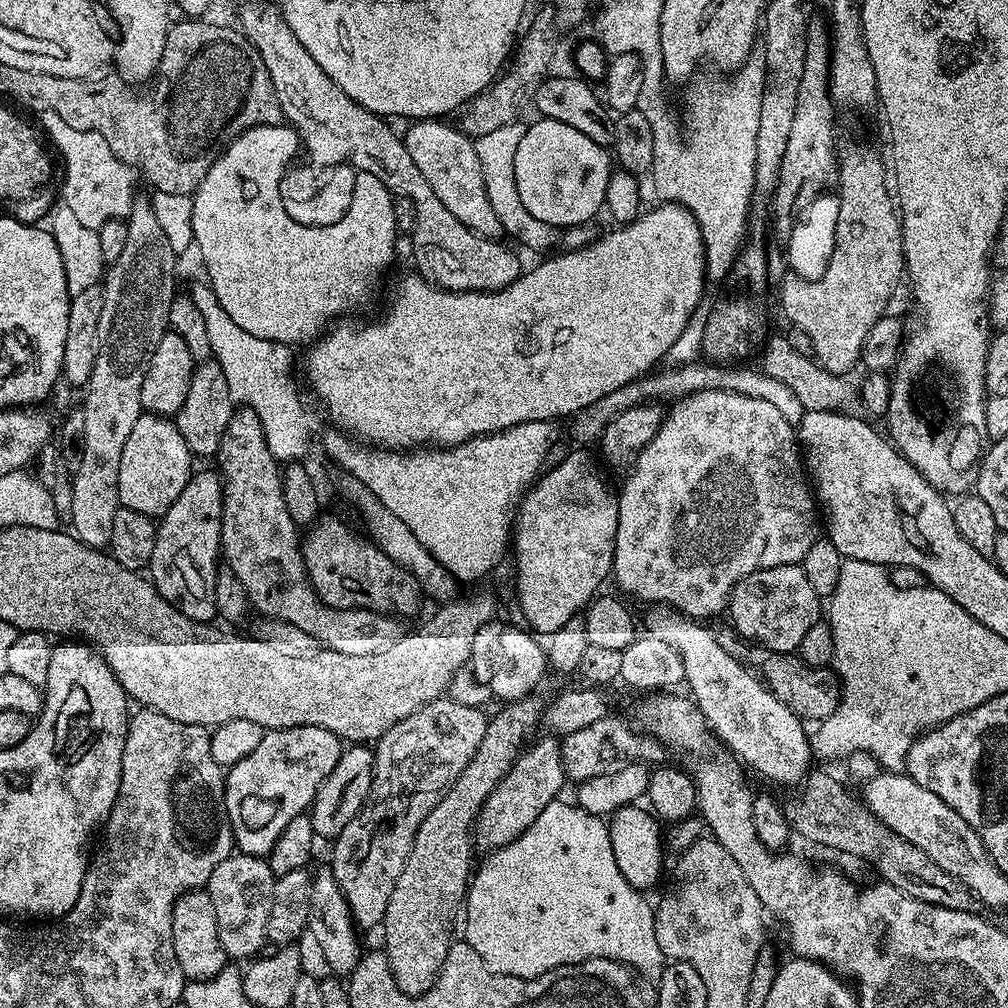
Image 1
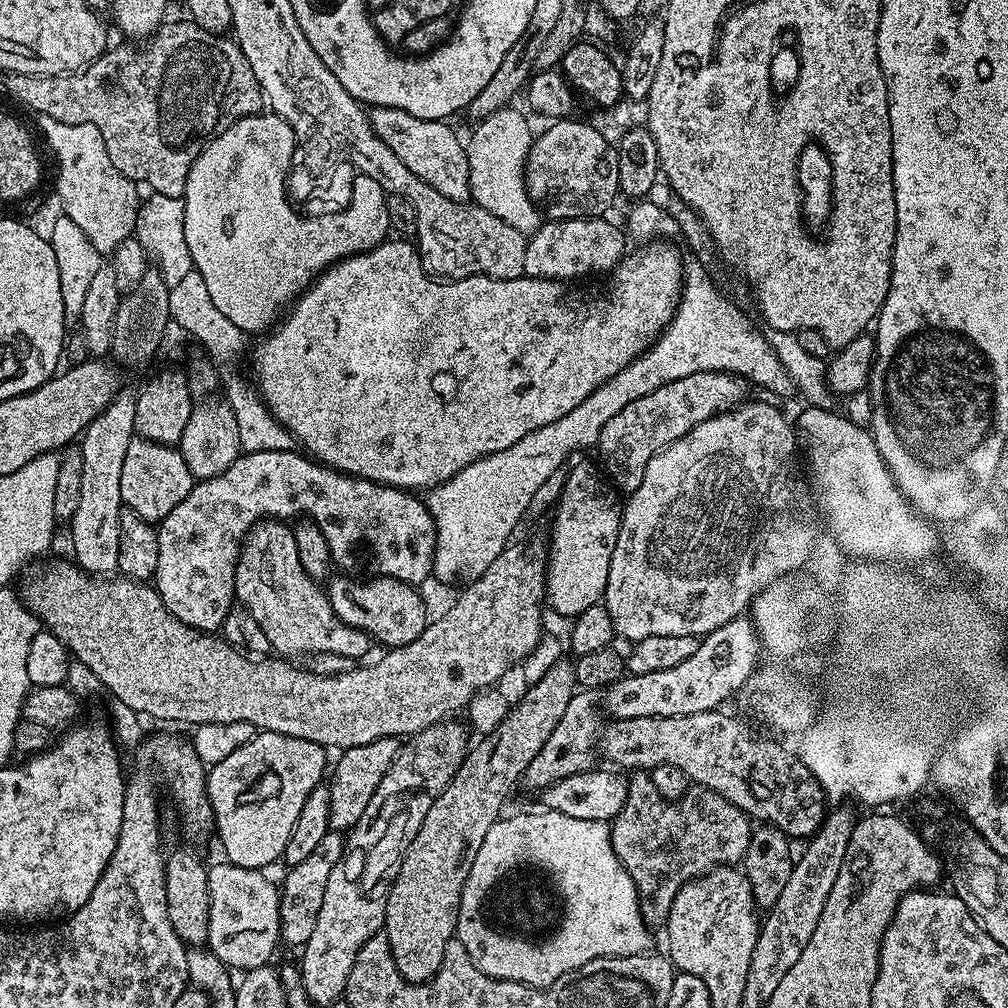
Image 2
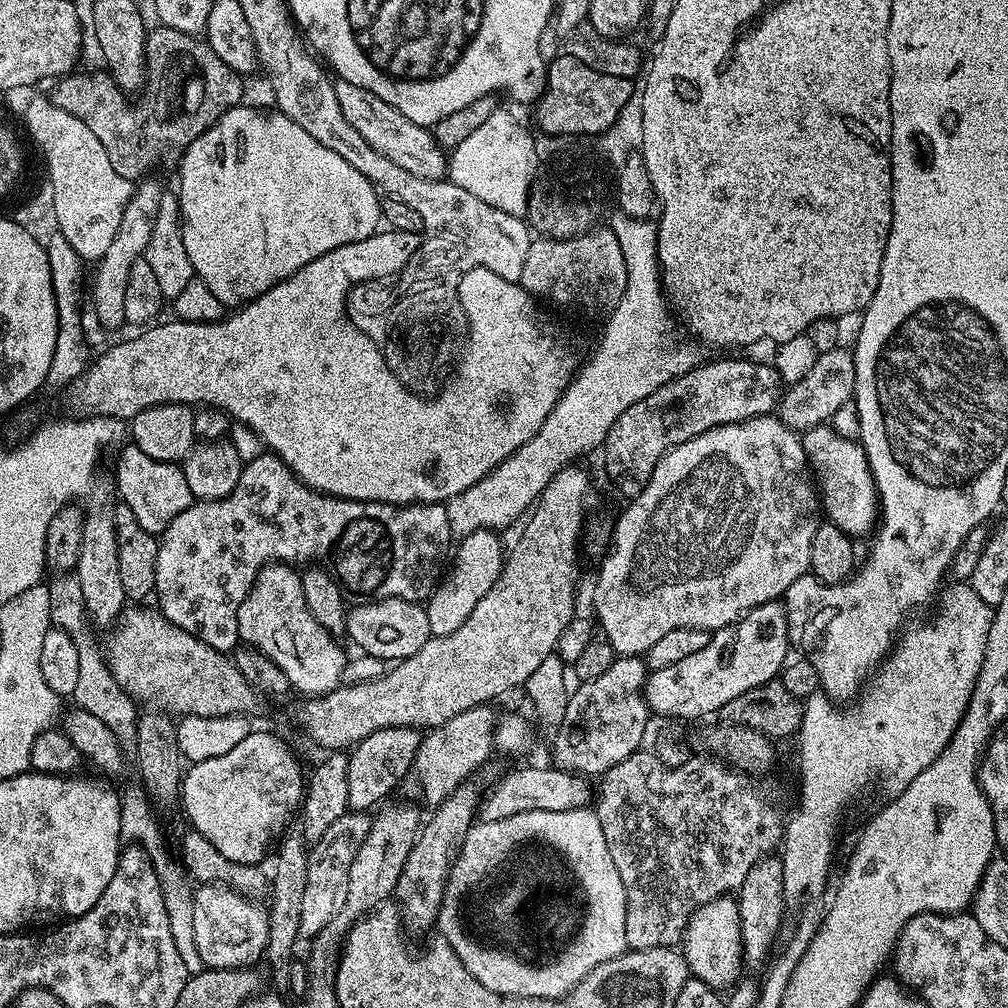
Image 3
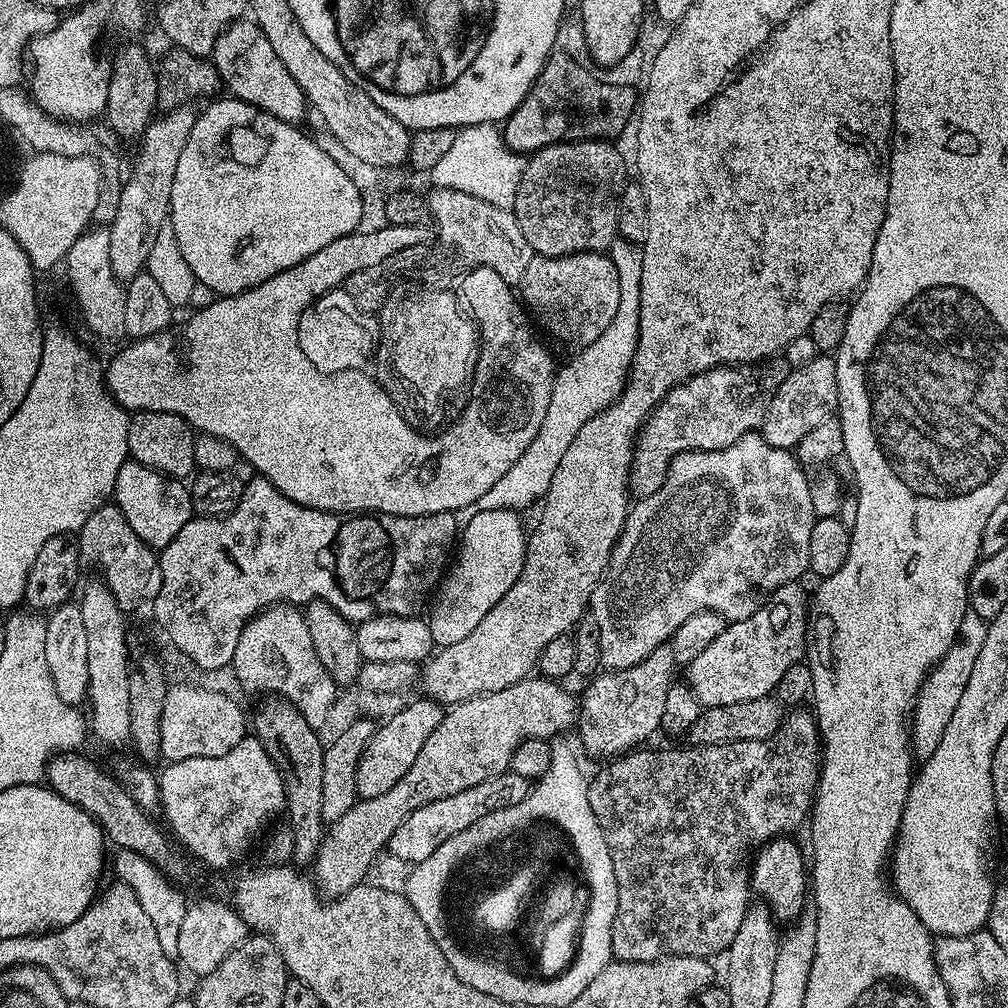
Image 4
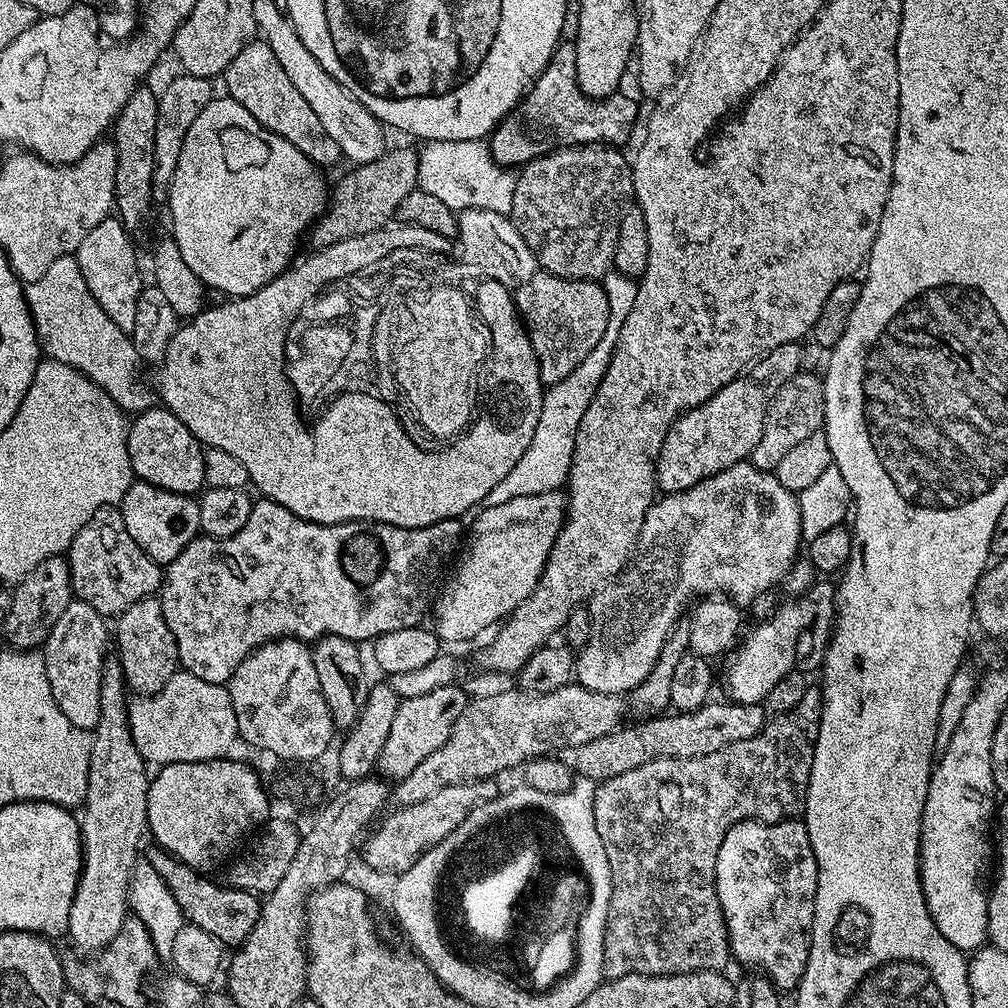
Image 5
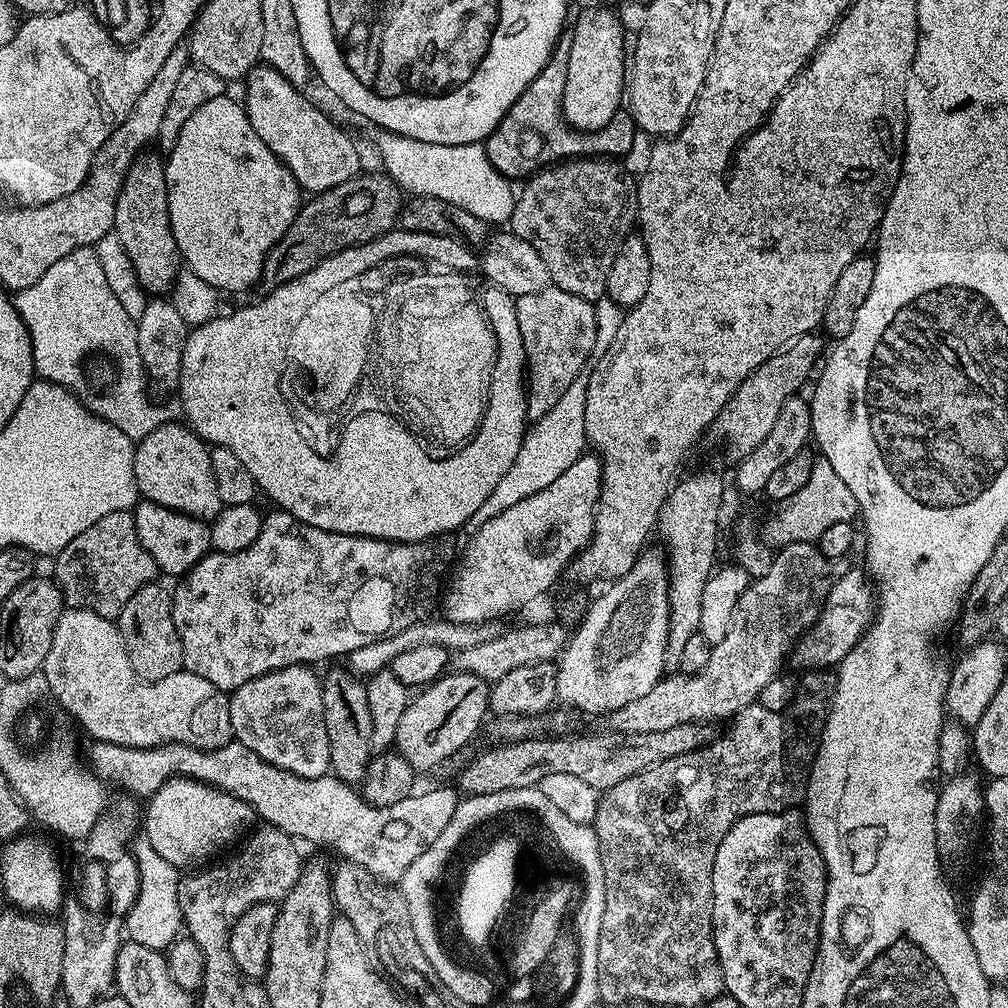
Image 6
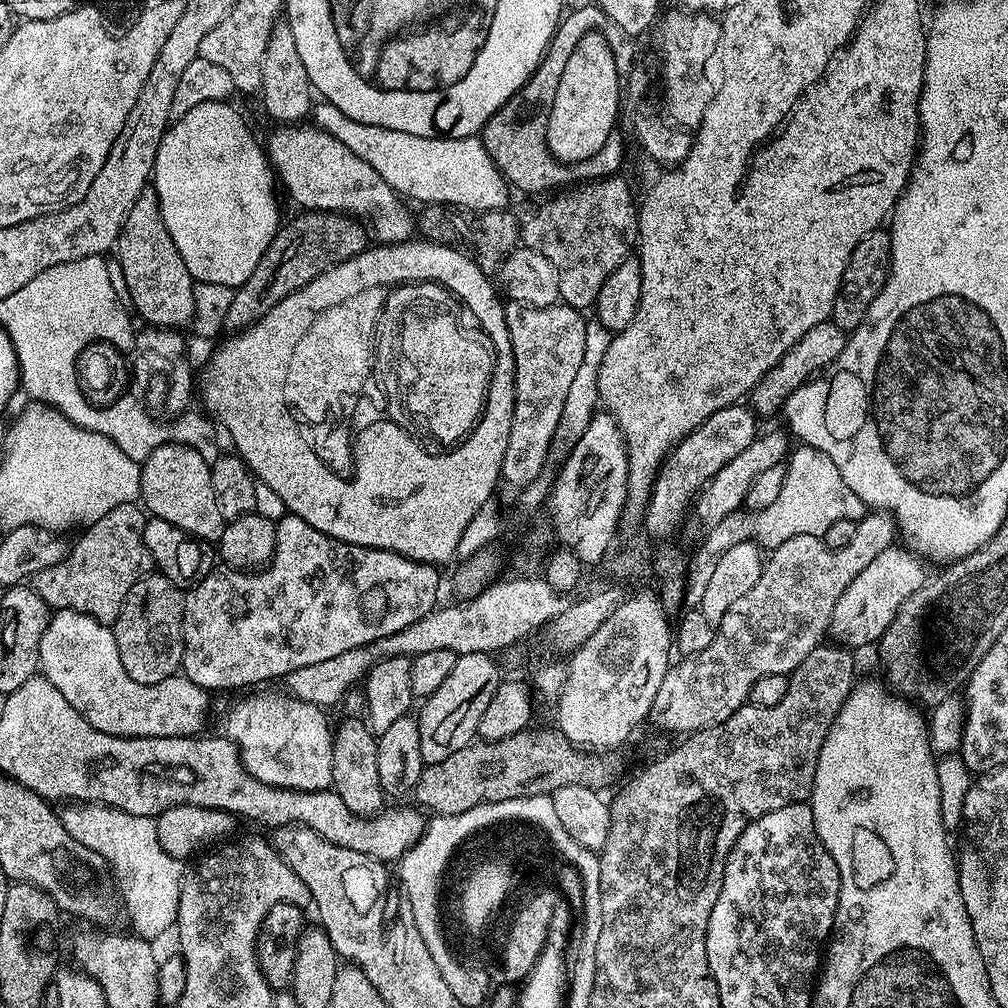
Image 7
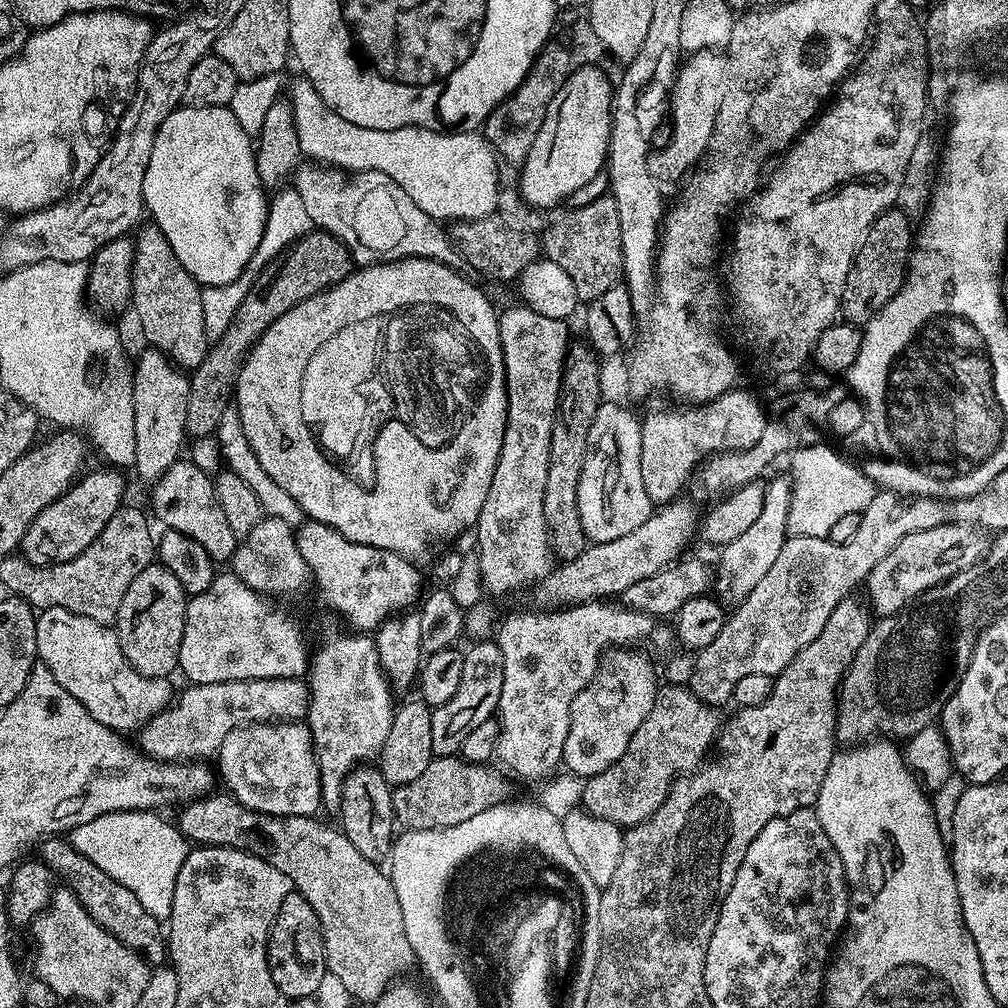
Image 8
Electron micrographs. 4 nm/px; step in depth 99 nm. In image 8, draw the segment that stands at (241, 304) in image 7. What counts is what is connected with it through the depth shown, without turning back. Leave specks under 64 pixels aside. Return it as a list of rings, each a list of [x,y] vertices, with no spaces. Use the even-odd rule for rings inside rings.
[[[313,230],[288,247],[287,252],[261,268],[253,279],[252,288],[242,300],[242,306],[234,314],[226,334],[211,341],[208,356],[197,368],[191,369],[188,385],[190,398],[186,398],[186,433],[189,437],[199,438],[213,435],[222,422],[222,414],[230,406],[230,397],[236,387],[236,375],[240,365],[252,345],[273,322],[286,310],[314,298],[314,294],[326,291],[330,286],[342,282],[354,270],[352,258],[346,246],[329,232]]]

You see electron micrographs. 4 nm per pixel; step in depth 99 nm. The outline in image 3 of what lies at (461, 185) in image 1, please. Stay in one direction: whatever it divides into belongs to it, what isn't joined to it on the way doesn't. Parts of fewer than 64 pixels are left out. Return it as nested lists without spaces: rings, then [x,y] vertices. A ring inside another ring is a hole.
[[[337,79],[335,81],[338,106],[342,106],[342,118],[362,134],[378,154],[386,154],[390,162],[402,166],[402,170],[410,170],[410,174],[418,174],[418,178],[431,180],[445,179],[448,170],[448,156],[440,143],[433,138],[431,131],[418,122],[410,122],[406,114],[394,110],[382,98],[370,94],[370,90],[362,90],[362,86],[354,86],[354,82]]]

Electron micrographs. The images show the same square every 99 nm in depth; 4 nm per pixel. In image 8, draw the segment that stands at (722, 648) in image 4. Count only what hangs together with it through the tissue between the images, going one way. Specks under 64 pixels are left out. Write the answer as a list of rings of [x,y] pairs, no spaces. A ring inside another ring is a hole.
[[[943,524],[934,526],[934,530],[906,534],[906,538],[902,538],[902,542],[898,542],[898,546],[894,546],[894,550],[890,550],[874,570],[870,570],[866,600],[871,611],[880,618],[892,616],[913,603],[927,588],[937,588],[942,582],[954,578],[954,574],[977,564],[990,543],[989,537],[983,535],[987,536],[971,524]]]

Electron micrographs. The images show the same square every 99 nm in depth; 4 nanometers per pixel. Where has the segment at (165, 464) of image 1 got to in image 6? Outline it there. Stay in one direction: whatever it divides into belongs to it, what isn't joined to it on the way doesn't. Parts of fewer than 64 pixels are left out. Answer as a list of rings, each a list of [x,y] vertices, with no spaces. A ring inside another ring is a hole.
[[[141,499],[132,512],[134,526],[138,530],[138,542],[154,558],[157,569],[173,578],[187,574],[196,563],[209,552],[212,547],[212,530],[205,521],[182,514],[178,510],[170,510],[166,506],[158,506],[158,502]]]

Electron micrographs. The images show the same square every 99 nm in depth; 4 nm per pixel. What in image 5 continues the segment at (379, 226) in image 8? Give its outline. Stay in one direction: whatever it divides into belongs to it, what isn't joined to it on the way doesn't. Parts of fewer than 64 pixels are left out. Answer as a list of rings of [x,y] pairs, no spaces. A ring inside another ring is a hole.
[[[253,38],[245,48],[234,57],[230,66],[224,71],[222,83],[228,87],[227,95],[246,106],[266,130],[286,138],[290,146],[298,146],[306,158],[310,158],[317,166],[324,164],[341,163],[340,147],[326,129],[322,127],[322,121],[314,115],[314,109],[306,103],[306,98],[298,94],[297,88],[290,83],[288,77],[282,70],[278,58],[274,58],[274,50],[263,38]]]

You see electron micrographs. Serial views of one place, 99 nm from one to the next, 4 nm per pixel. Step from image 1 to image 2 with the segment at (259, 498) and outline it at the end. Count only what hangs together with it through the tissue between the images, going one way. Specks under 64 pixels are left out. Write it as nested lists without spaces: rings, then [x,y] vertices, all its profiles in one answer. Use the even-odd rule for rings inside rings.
[[[268,518],[249,527],[236,563],[235,599],[262,626],[277,657],[323,654],[360,658],[368,652],[368,633],[342,622],[328,601],[327,591],[302,570],[296,534],[287,523]]]

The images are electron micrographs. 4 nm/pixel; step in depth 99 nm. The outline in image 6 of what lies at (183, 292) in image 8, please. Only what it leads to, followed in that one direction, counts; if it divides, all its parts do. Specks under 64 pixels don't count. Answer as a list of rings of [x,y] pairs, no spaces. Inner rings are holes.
[[[152,150],[141,152],[130,166],[130,170],[122,182],[118,202],[114,206],[112,226],[114,233],[122,244],[122,249],[126,250],[126,255],[130,258],[131,265],[134,266],[134,273],[137,275],[138,282],[149,297],[160,298],[171,293],[172,283],[176,280],[176,273],[181,271],[182,268],[182,257],[170,222],[170,198],[166,186],[166,174],[164,173],[165,161],[155,151],[153,152]]]

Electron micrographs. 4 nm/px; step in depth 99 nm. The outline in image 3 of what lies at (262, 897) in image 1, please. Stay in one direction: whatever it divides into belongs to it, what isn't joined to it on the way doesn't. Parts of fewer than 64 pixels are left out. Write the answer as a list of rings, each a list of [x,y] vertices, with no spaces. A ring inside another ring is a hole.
[[[201,884],[195,889],[194,952],[204,968],[247,968],[255,965],[268,944],[268,913],[255,899],[224,884]]]

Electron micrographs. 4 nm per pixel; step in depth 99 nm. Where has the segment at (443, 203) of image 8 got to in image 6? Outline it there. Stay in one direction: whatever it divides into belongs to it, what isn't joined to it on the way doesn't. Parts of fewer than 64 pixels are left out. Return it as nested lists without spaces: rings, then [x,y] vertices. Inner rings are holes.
[[[384,134],[381,137],[380,160],[384,163],[383,171],[405,193],[454,202],[454,206],[462,206],[462,210],[474,214],[474,218],[482,218],[489,226],[509,223],[517,193],[514,188],[512,190],[509,177],[494,170],[483,143],[442,146],[418,142],[405,136]]]

